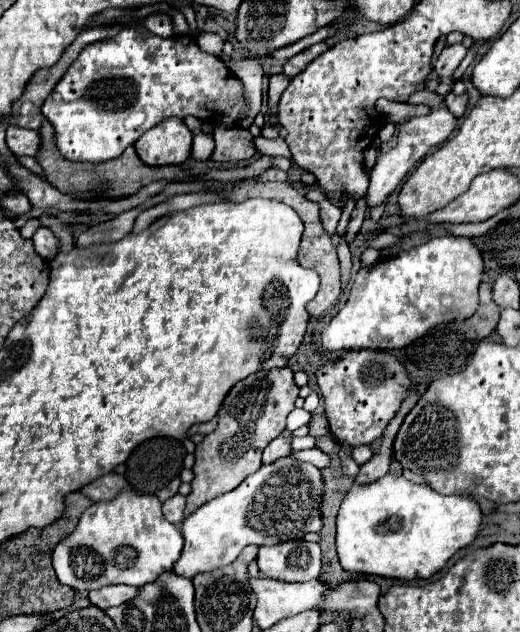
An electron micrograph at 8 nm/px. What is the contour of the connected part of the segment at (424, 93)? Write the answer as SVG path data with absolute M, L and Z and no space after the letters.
M421 90L419 92L413 93L407 100L406 103L413 105L427 105L430 108L438 106L444 102L444 97L439 96L436 93L430 92L428 90Z

